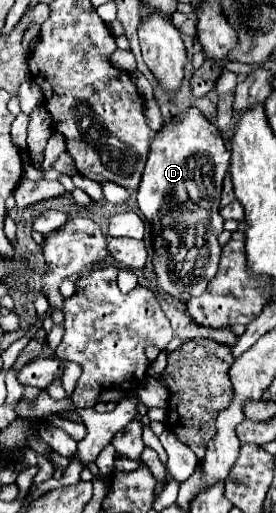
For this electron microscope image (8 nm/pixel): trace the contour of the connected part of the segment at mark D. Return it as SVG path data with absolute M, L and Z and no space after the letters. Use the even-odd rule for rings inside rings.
M195 107L187 109L177 121L165 123L151 139L149 159L137 189L137 203L153 225L153 267L159 285L183 303L187 303L189 297L201 295L219 267L221 247L217 235L223 231L219 199L223 177L229 169L229 157L217 127ZM189 227L191 237L185 237ZM165 231L169 231L169 237L163 237ZM191 241L195 241L195 245L187 255L169 255L169 247L175 247L175 253L179 253L187 249Z

